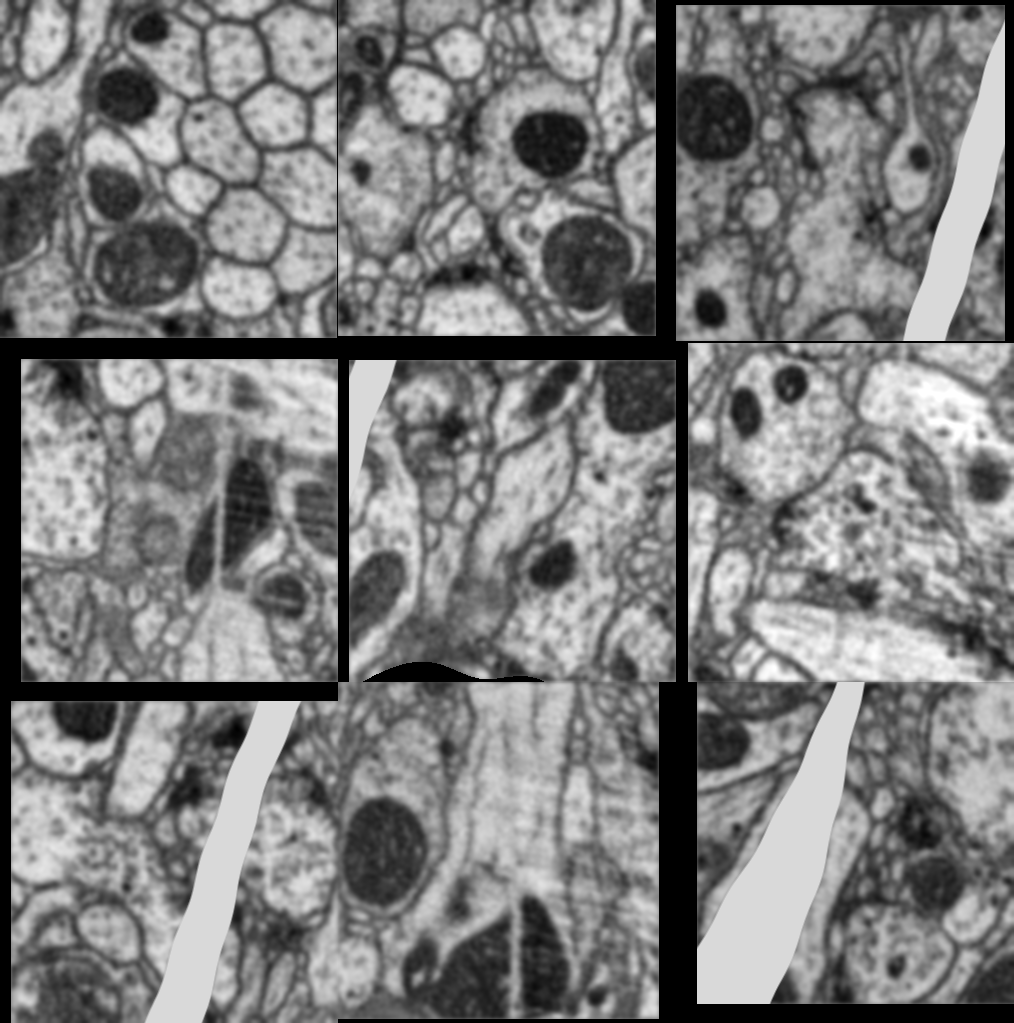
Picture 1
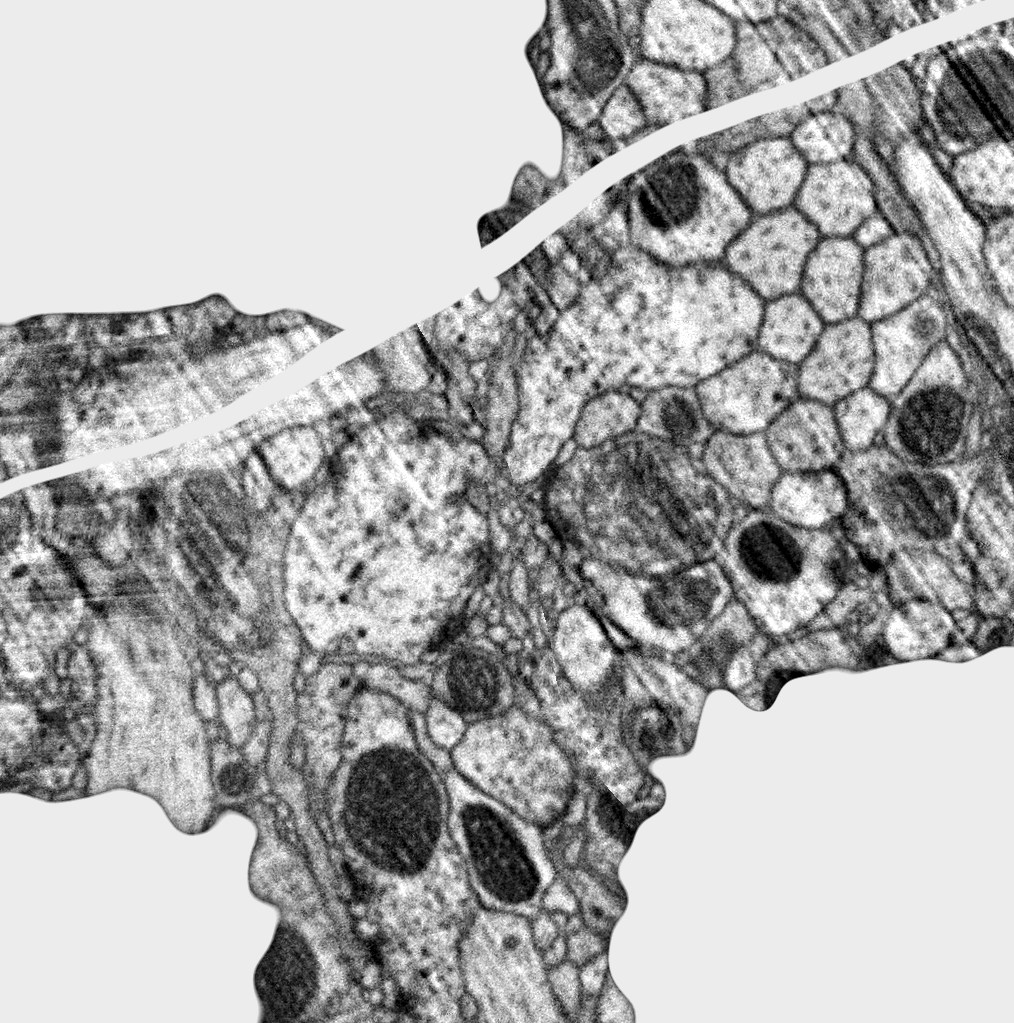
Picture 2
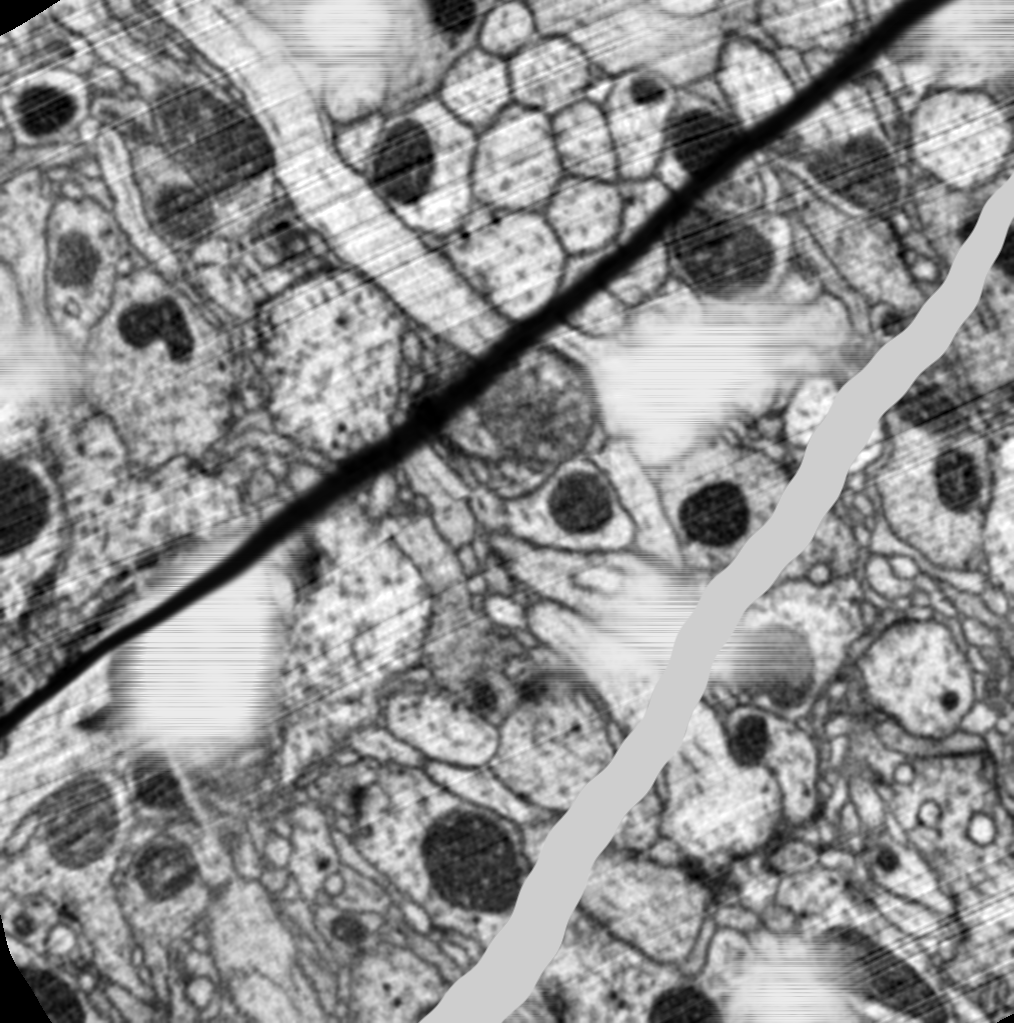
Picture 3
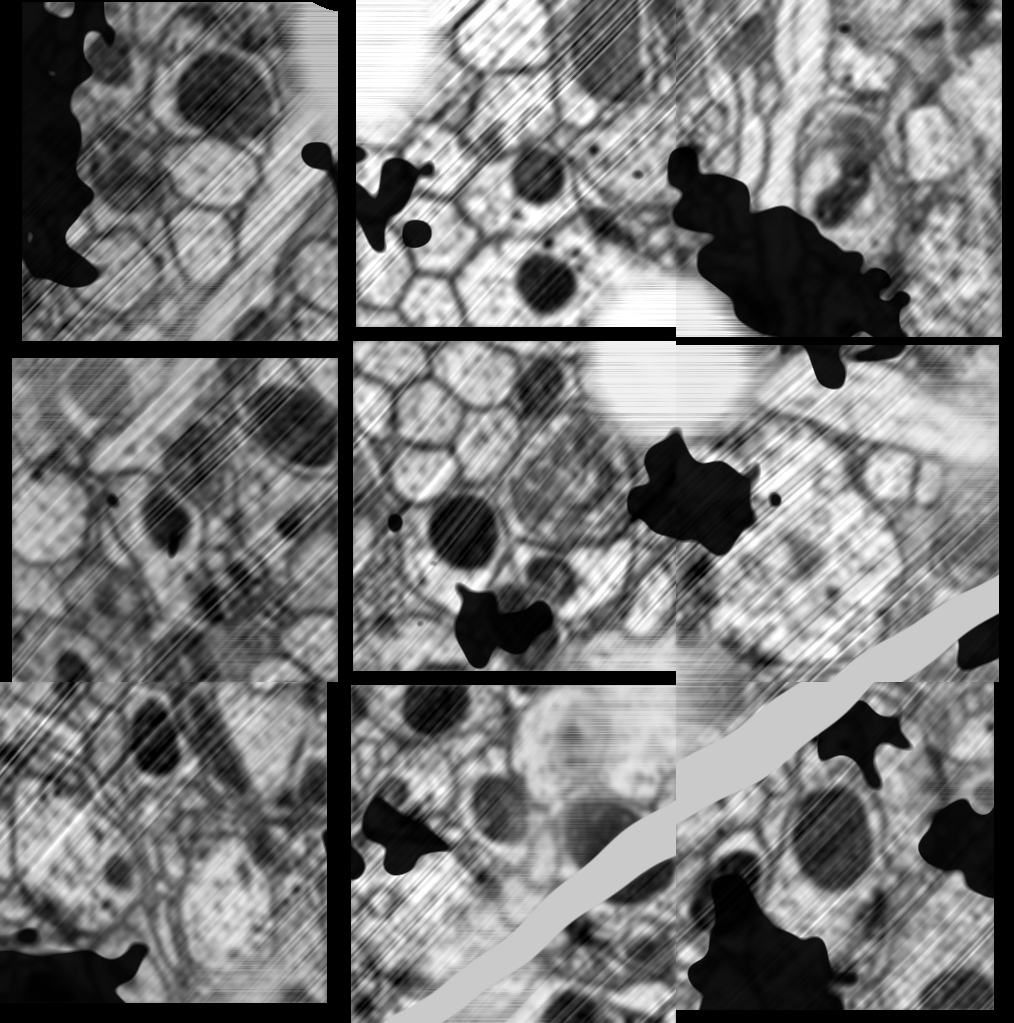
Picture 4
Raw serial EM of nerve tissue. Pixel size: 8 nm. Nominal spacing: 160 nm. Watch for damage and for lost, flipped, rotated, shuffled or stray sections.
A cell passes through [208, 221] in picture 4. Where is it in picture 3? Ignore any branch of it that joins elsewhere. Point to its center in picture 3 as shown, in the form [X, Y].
[750, 76]

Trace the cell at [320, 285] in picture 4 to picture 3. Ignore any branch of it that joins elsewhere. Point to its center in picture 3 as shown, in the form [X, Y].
[634, 116]

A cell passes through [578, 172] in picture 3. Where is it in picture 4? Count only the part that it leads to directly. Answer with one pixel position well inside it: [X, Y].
[384, 267]

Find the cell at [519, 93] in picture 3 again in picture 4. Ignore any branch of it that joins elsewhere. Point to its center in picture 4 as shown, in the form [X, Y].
[369, 183]

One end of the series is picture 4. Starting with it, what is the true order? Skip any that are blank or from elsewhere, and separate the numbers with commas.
4, 2, 1, 3

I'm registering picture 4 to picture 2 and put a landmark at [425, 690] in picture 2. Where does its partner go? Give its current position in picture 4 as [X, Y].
[766, 685]

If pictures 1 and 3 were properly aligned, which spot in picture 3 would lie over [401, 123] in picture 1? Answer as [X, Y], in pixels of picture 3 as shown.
[893, 452]

